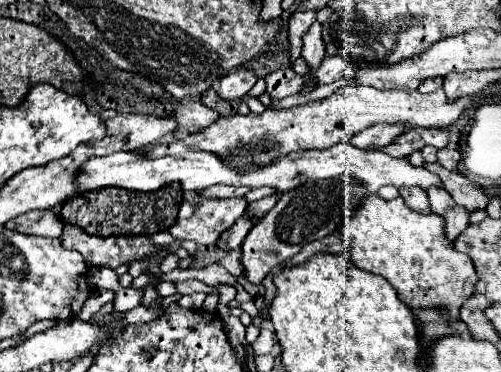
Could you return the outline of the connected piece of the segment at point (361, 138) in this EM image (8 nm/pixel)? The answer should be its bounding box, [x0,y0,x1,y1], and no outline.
[351,125,403,149]

